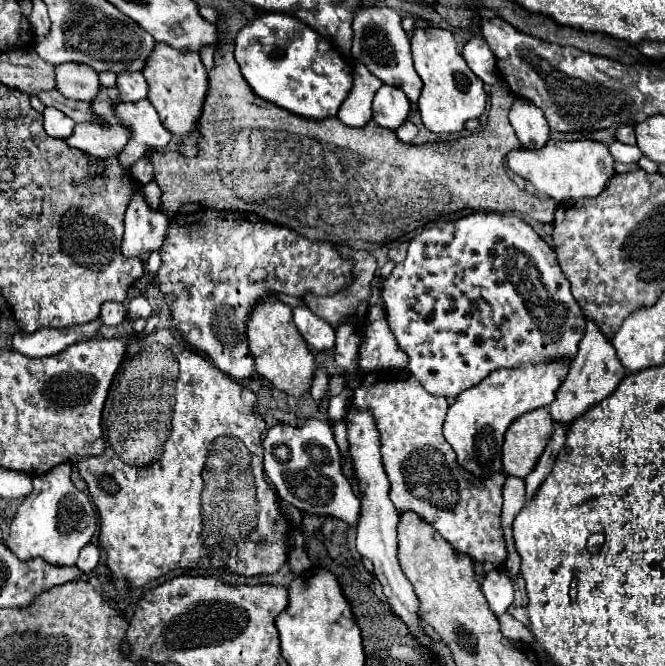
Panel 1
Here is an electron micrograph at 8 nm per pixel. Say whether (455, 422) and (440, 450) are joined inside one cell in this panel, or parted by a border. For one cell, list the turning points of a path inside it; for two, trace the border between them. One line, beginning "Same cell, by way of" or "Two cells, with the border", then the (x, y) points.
Two cells, with the border (451, 402), (442, 431), (447, 442), (453, 447), (460, 467), (480, 479), (492, 473), (504, 473)

